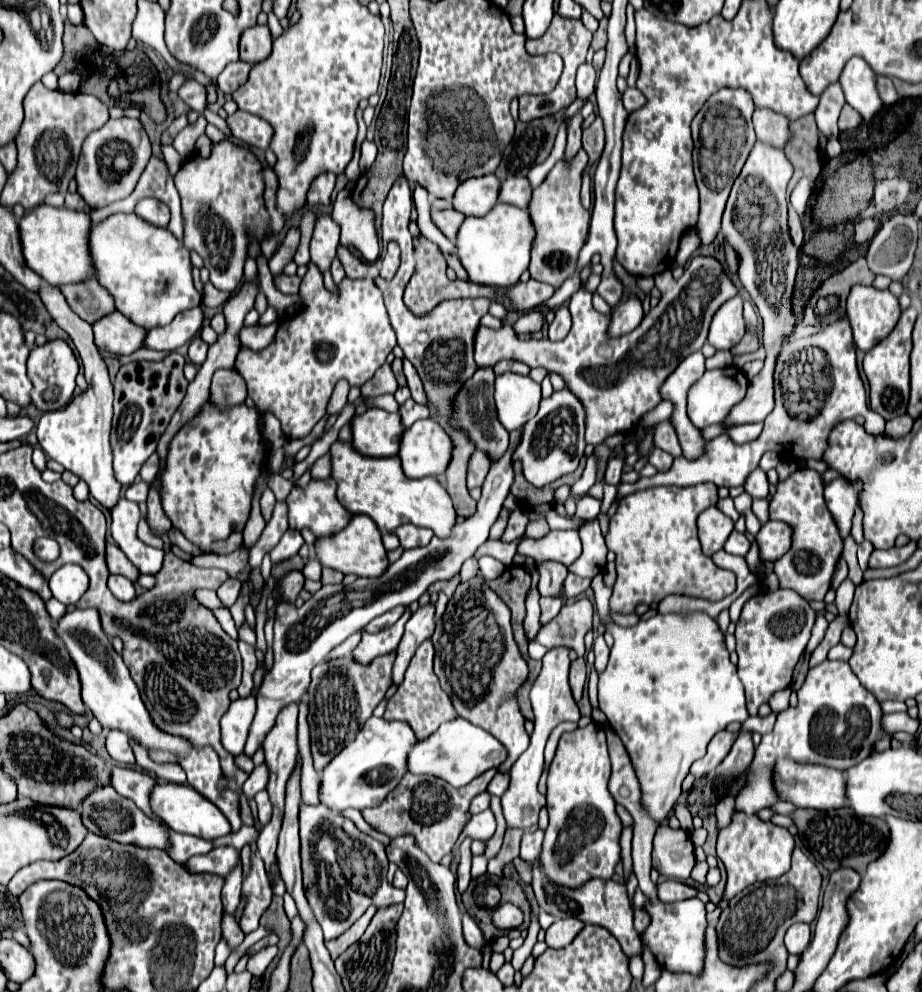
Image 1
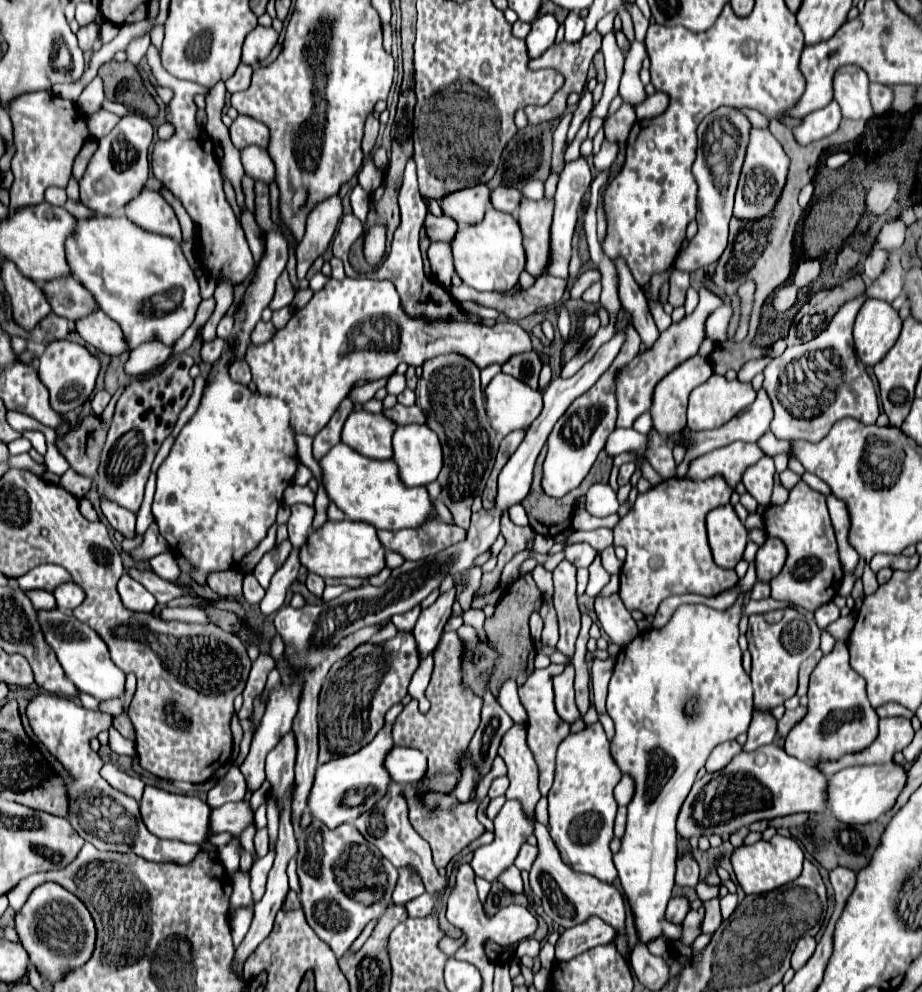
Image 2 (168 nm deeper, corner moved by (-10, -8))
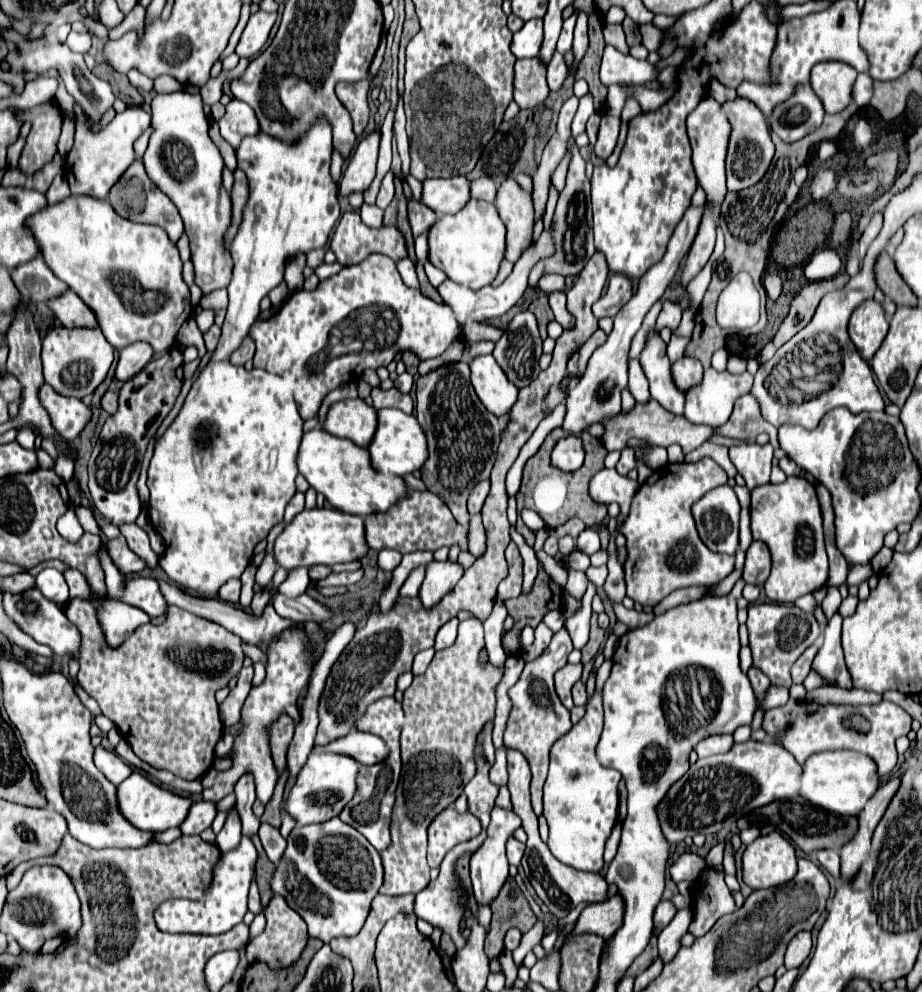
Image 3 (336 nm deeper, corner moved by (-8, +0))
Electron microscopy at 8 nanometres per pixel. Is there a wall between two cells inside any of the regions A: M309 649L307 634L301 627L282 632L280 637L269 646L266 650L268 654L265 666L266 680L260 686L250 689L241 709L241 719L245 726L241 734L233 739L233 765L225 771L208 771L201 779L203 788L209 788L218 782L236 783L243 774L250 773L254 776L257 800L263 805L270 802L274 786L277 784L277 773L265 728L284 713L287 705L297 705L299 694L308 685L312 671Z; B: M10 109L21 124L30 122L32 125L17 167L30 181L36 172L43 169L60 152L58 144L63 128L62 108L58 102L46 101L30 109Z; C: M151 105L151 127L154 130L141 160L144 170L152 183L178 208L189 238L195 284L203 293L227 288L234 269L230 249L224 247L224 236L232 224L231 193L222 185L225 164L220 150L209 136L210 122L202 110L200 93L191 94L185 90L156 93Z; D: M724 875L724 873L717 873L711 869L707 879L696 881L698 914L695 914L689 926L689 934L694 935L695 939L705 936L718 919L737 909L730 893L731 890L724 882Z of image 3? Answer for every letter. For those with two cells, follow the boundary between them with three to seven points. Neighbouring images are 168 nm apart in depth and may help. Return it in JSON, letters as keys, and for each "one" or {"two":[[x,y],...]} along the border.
{"A":"one","B":"one","C":"one","D":"one"}

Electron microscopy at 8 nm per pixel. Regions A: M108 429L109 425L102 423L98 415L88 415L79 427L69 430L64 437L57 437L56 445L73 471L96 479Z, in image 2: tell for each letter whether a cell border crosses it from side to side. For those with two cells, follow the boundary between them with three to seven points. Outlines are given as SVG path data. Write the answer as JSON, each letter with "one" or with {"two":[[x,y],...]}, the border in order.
{"A":"one"}

